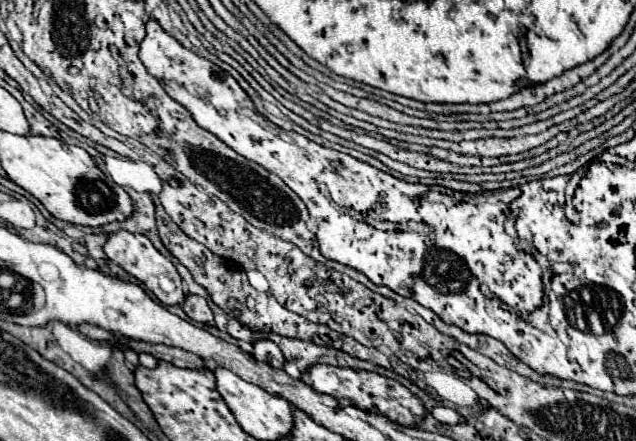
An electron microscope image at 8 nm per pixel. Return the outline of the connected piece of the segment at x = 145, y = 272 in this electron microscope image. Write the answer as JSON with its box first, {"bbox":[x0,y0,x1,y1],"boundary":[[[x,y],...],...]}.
{"bbox":[105,231,185,307],"boundary":[[[117,231],[115,235],[109,237],[109,241],[105,243],[105,255],[117,263],[119,267],[123,267],[129,275],[133,275],[137,281],[141,281],[145,285],[145,289],[149,289],[163,305],[171,307],[171,305],[181,305],[185,295],[183,295],[183,285],[181,285],[181,277],[177,273],[177,269],[173,267],[173,263],[163,257],[153,243],[139,233],[129,233],[129,231]]]}

